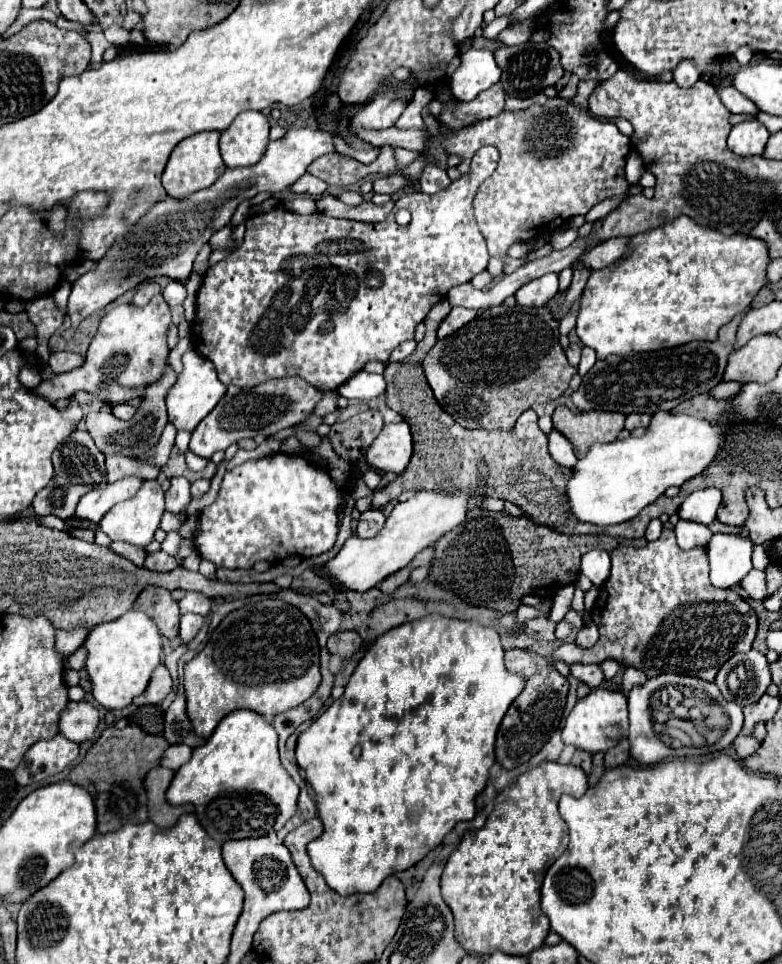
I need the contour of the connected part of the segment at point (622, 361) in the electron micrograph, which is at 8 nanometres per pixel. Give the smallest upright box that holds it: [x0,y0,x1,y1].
[572,314,742,414]

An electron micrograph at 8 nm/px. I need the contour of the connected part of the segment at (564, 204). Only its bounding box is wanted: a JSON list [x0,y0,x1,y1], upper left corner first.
[442,96,630,258]

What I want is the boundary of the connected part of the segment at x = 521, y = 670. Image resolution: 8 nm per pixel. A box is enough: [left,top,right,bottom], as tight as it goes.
[496,648,568,770]

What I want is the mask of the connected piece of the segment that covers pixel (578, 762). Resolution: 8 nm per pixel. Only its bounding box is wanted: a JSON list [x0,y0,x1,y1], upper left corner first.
[572,750,592,774]

